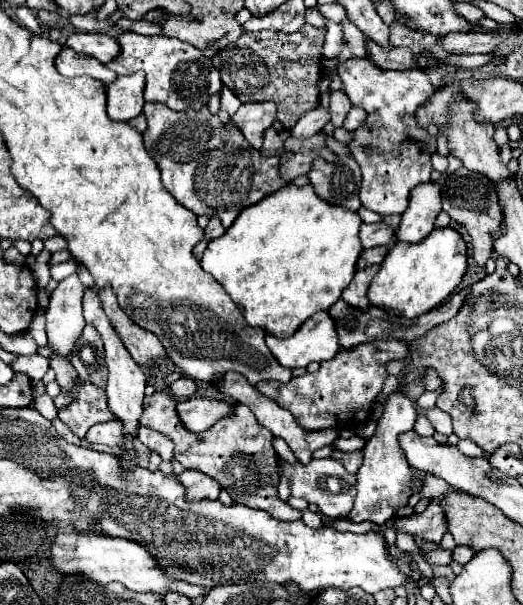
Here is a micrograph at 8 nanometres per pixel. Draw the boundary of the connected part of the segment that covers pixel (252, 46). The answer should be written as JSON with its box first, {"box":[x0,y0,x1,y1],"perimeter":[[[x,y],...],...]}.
{"box":[211,31,325,129],"perimeter":[[[259,31],[259,33],[245,33],[241,39],[221,49],[211,57],[211,61],[219,67],[223,87],[233,91],[233,95],[241,103],[253,101],[273,101],[277,103],[277,119],[291,129],[297,119],[319,105],[319,79],[323,77],[323,65],[319,49],[323,45],[325,33],[319,35],[319,45],[311,41],[311,37],[303,31],[297,33]]]}

